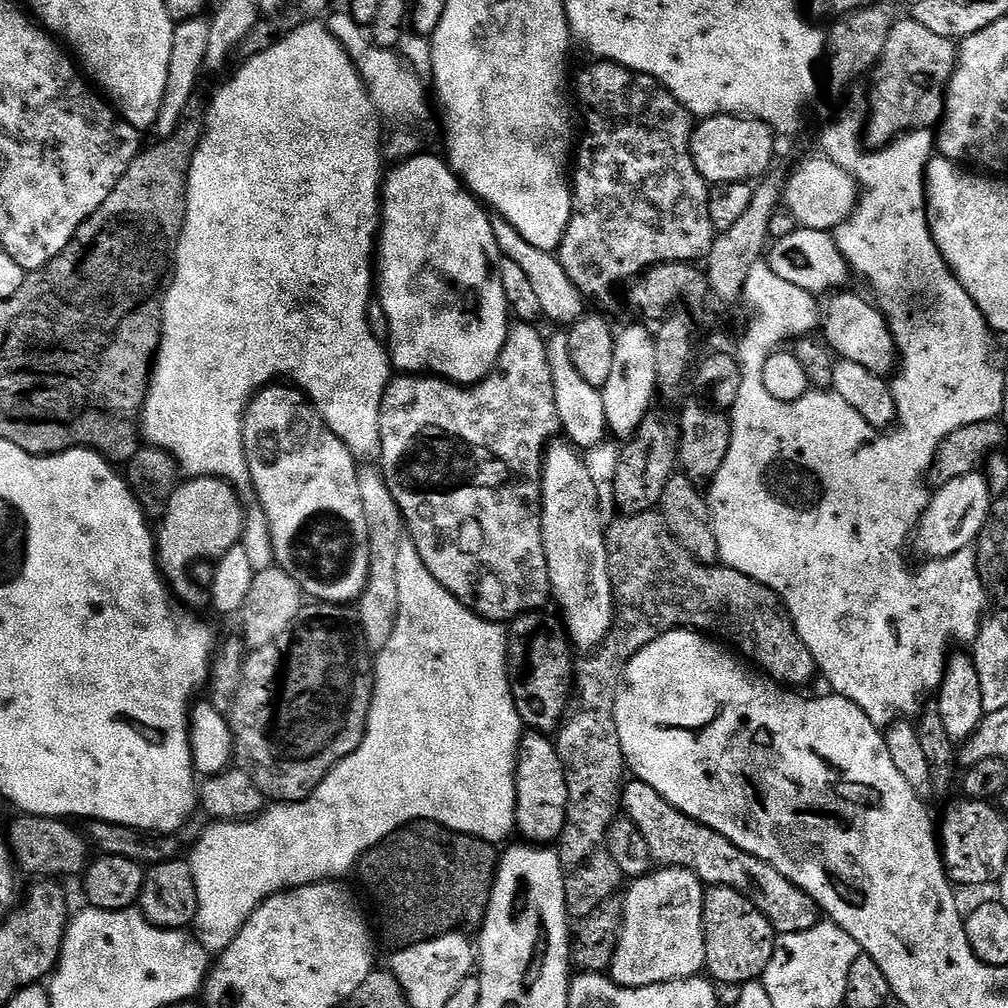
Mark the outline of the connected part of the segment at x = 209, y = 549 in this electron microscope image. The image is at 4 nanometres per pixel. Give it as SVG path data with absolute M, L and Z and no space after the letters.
M193 476L177 484L174 494L170 494L170 502L154 532L156 563L160 565L160 575L169 593L185 609L200 614L204 607L209 607L209 597L205 593L203 596L199 586L192 581L192 567L199 560L215 562L235 544L241 543L246 508L240 505L240 500L241 493L219 476Z

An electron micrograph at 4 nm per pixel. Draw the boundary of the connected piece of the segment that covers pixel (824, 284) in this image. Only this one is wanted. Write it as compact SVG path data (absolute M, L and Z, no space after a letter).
M797 226L794 234L786 234L786 238L775 241L767 249L766 261L783 281L813 294L832 294L849 287L850 269L844 255L838 250L836 237L832 232Z

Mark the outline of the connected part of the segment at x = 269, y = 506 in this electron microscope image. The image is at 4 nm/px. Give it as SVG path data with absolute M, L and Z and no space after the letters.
M269 386L260 389L253 395L252 401L248 403L248 409L244 412L244 453L246 454L246 462L250 466L252 492L260 499L258 507L261 512L264 512L270 530L272 559L275 567L289 572L298 582L300 589L304 591L305 597L311 598L313 601L341 606L348 606L358 601L367 584L368 571L370 570L370 550L367 544L365 513L362 510L361 495L358 492L357 457L353 456L352 451L324 425L320 413L312 407L308 397L295 386Z

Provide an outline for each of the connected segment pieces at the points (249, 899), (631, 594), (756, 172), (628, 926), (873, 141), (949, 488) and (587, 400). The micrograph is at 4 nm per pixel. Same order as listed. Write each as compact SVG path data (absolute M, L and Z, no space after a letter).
M404 538L398 546L398 564L397 564L397 584L398 584L398 612L397 620L394 622L393 633L390 634L389 641L380 652L375 653L376 660L376 685L372 688L372 705L368 708L368 729L364 732L364 741L357 743L353 747L352 752L346 759L341 760L339 764L335 764L330 770L328 777L321 782L304 800L299 800L296 804L282 804L279 802L273 803L271 806L265 807L264 811L259 816L253 816L247 820L225 820L223 822L209 823L209 828L200 836L200 841L192 848L192 856L190 855L190 863L192 865L192 873L194 874L194 886L198 890L198 910L196 911L196 923L194 925L194 935L204 949L209 954L219 954L226 950L226 946L230 946L230 942L234 942L234 938L238 938L238 934L242 930L242 926L256 913L257 908L269 900L271 896L277 896L280 892L288 892L291 888L301 888L307 884L322 884L325 882L335 881L336 876L344 876L349 871L355 869L360 853L364 851L365 845L372 844L373 841L380 839L385 833L391 832L392 828L400 824L400 821L408 820L412 816L423 816L425 819L430 819L435 824L440 824L444 828L449 828L451 832L461 832L464 836L473 836L479 840L484 840L486 843L493 846L500 846L500 843L507 838L508 835L513 835L516 832L516 751L520 748L520 738L522 735L522 721L518 710L514 706L514 698L510 690L510 682L508 681L508 632L505 631L499 623L484 620L477 612L472 612L462 602L458 602L458 598L454 598L454 594L450 594L450 590L446 590L434 578L434 574L430 574L430 570L426 570L426 562L422 562L422 554L418 554L418 550L413 546L411 539Z
M655 511L633 516L621 515L619 519L613 519L607 525L604 538L608 547L612 590L616 597L617 621L612 635L591 654L585 655L581 664L579 661L575 665L574 707L554 736L558 758L562 758L568 791L568 821L558 841L560 869L564 875L568 914L576 922L587 918L595 908L602 906L602 902L613 899L617 895L616 887L622 881L618 862L610 858L608 849L608 831L621 815L626 783L626 765L618 738L614 706L620 679L624 677L624 668L632 661L634 654L641 652L647 644L654 642L662 634L686 628L731 646L769 680L789 689L803 689L800 688L803 684L810 683L818 676L816 659L812 657L810 650L806 650L806 642L802 642L795 622L774 590L754 582L754 578L733 568L698 562L672 537L668 527L664 525L664 519Z
M731 114L706 116L692 130L692 161L701 178L712 186L756 182L772 164L776 140L778 141L777 133L773 132L769 124L760 120Z
M661 867L627 886L628 893L622 896L624 915L610 969L612 981L623 988L641 988L673 984L676 980L701 975L705 971L706 958L703 938L705 885L690 870Z
M897 19L894 30L890 30L890 42L886 42L886 50L878 65L880 77L872 84L872 109L867 109L866 112L863 143L875 150L886 147L906 132L917 132L923 128L935 129L944 118L944 98L948 95L948 84L952 81L957 59L958 48L953 41L942 34L934 34L934 30L926 30L926 26L917 20Z
M980 470L962 474L962 478L954 478L950 482L939 485L931 493L928 509L924 512L924 517L914 533L914 548L916 544L917 550L928 560L945 560L948 556L959 556L961 552L971 549L980 536L986 518L992 512L993 499L987 475Z
M560 334L560 336L552 337L549 335L546 343L550 374L554 378L554 406L558 406L558 418L563 435L580 450L587 450L605 443L609 430L603 391L590 386L590 382L586 382L578 374L578 370L574 370L574 362L570 362L567 335Z

